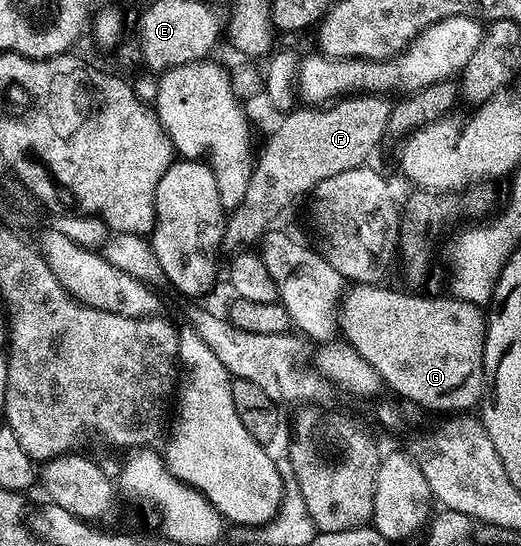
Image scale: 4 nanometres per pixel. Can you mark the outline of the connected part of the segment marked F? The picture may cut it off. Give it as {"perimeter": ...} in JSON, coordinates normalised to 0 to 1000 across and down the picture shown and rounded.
{"perimeter":[[[693,170],[612,200],[583,201],[591,203],[551,205],[509,258],[507,271],[501,277],[497,271],[484,302],[480,339],[472,339],[468,372],[443,381],[436,396],[432,454],[468,456],[484,443],[489,447],[566,364],[582,366],[610,337],[626,332],[626,324],[649,324],[649,317],[664,317],[664,310],[701,304],[729,253],[739,253],[752,189],[726,174]]]}

